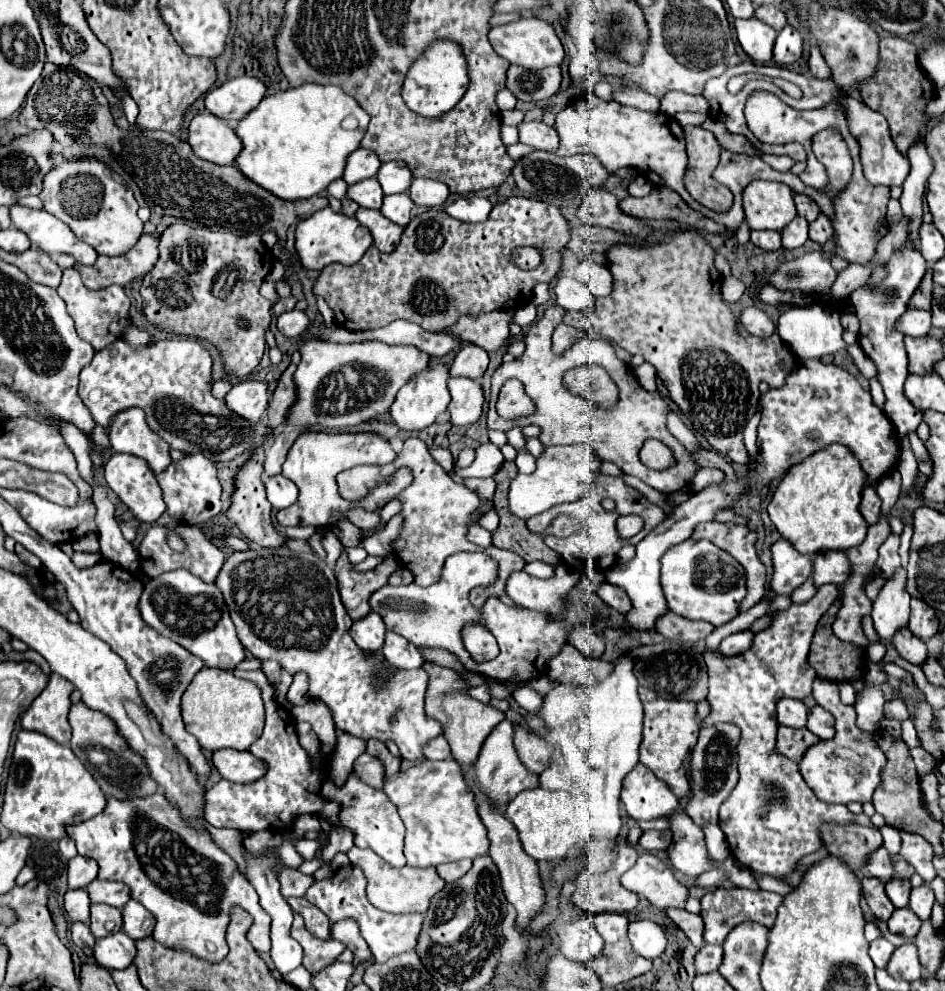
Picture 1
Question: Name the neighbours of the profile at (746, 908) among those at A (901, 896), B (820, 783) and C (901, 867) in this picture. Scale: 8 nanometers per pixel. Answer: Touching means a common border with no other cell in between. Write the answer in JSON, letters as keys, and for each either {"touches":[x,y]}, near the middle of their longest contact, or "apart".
{"A":"apart","B":"apart","C":"apart"}

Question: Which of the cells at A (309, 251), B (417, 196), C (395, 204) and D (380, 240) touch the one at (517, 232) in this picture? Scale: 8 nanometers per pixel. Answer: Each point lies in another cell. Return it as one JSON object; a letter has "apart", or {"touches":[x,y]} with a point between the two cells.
{"A":{"touches":[346,265]},"B":{"touches":[430,207]},"C":{"touches":[410,219]},"D":{"touches":[394,249]}}

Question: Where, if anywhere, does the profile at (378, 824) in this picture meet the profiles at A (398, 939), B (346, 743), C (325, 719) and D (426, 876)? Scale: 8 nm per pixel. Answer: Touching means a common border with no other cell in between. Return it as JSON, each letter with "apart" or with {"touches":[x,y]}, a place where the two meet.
{"A":"apart","B":{"touches":[333,778]},"C":{"touches":[292,717]},"D":{"touches":[380,856]}}

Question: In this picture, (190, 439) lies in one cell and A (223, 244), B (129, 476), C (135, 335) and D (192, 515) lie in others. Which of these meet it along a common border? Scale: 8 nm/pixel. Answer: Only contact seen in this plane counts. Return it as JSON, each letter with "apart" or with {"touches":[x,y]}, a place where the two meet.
{"A":{"touches":[189,338]},"B":"apart","C":{"touches":[135,346]},"D":{"touches":[202,453]}}

